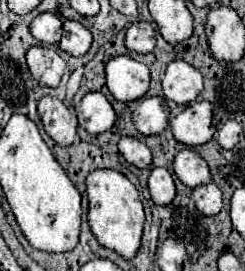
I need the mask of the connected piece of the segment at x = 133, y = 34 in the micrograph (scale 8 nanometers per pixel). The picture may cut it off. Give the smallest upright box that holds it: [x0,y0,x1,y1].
[125,23,155,53]

